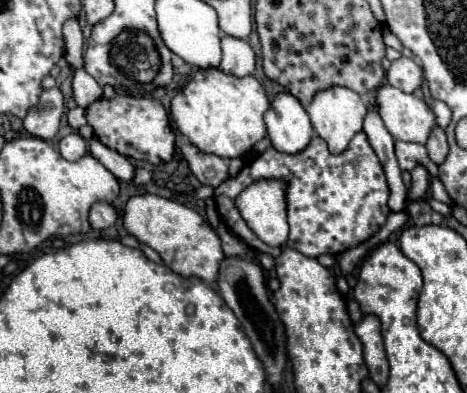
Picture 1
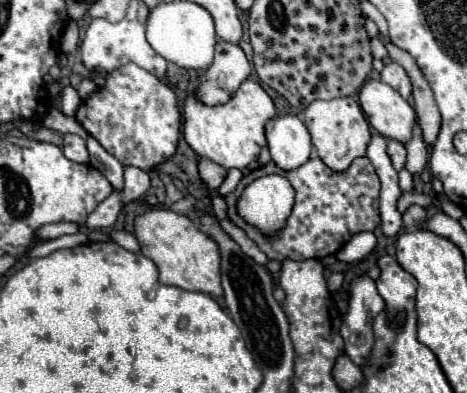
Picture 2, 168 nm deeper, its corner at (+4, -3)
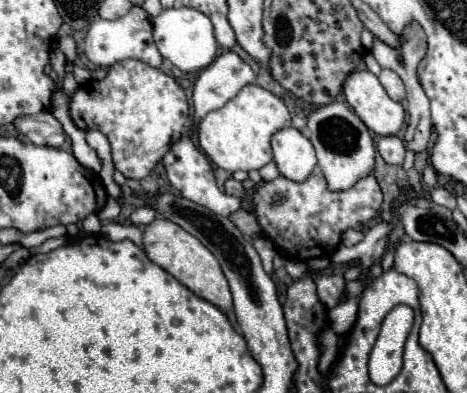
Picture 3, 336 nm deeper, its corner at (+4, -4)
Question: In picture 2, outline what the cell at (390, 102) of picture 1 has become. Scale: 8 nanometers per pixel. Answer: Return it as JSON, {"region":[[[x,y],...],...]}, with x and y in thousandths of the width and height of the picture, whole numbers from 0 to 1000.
{"region":[[[784,201],[767,237],[767,262],[792,323],[827,354],[869,364],[882,349],[891,288],[835,216],[814,201]]]}

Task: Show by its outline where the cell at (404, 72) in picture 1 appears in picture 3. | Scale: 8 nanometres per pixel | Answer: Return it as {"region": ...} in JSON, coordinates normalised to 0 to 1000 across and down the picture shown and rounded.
{"region":[[[818,178],[809,198],[814,198],[814,214],[827,224],[827,234],[831,234],[831,244],[835,244],[839,254],[861,260],[861,254],[869,249],[865,214],[861,214],[857,193],[852,193],[844,178]]]}

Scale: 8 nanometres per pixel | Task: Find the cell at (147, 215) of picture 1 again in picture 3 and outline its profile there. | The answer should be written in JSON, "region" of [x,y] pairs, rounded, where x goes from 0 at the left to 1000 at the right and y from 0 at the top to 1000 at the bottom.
{"region":[[[334,555],[325,570],[308,580],[308,641],[313,651],[351,682],[360,697],[368,697],[385,723],[407,733],[420,753],[454,768],[471,789],[493,789],[497,784],[497,748],[488,733],[488,718],[475,697],[475,682],[463,662],[463,651],[411,595],[403,595],[394,580],[381,570],[355,560],[355,555]]]}

